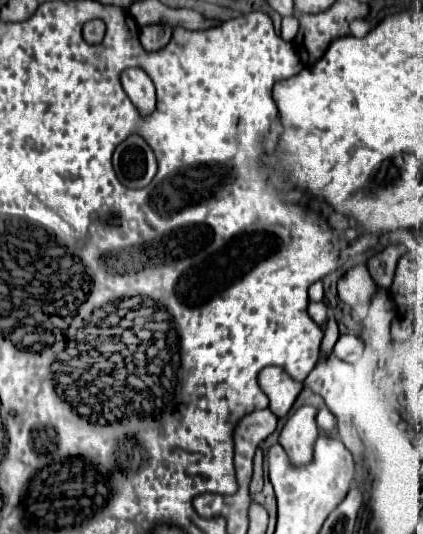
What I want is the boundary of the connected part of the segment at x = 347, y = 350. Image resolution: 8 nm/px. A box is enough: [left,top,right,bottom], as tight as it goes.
[333,334,365,362]

